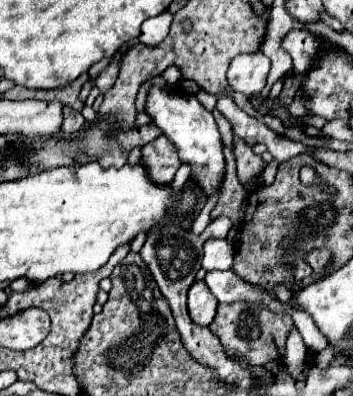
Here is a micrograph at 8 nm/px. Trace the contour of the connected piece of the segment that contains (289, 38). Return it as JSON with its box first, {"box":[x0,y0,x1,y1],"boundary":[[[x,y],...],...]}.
{"box":[281,29,317,73],"boundary":[[[291,29],[283,37],[281,47],[291,55],[295,73],[301,73],[301,69],[309,65],[309,57],[313,57],[313,49],[317,49],[317,41],[313,41],[313,35],[305,29]]]}

